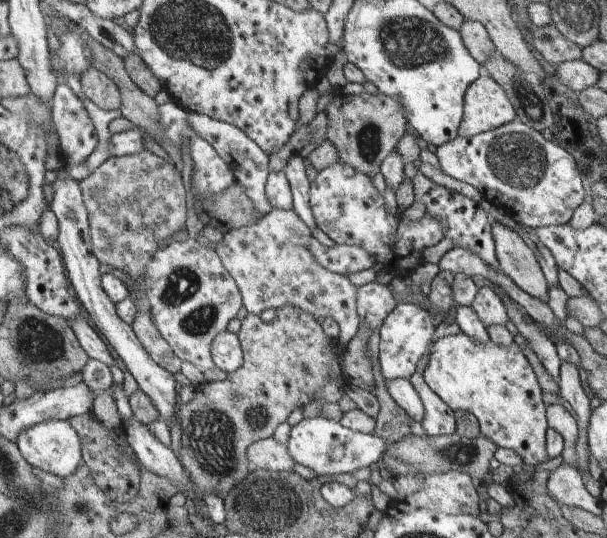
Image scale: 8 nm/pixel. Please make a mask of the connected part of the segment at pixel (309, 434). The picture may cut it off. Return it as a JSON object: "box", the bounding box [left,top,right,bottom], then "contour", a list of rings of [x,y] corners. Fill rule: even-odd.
{"box":[287,417,389,476],"contour":[[[326,417],[305,418],[299,422],[292,428],[287,446],[297,463],[313,469],[319,476],[339,476],[363,467],[378,466],[389,447],[384,439],[377,437],[377,433],[356,432]]]}

